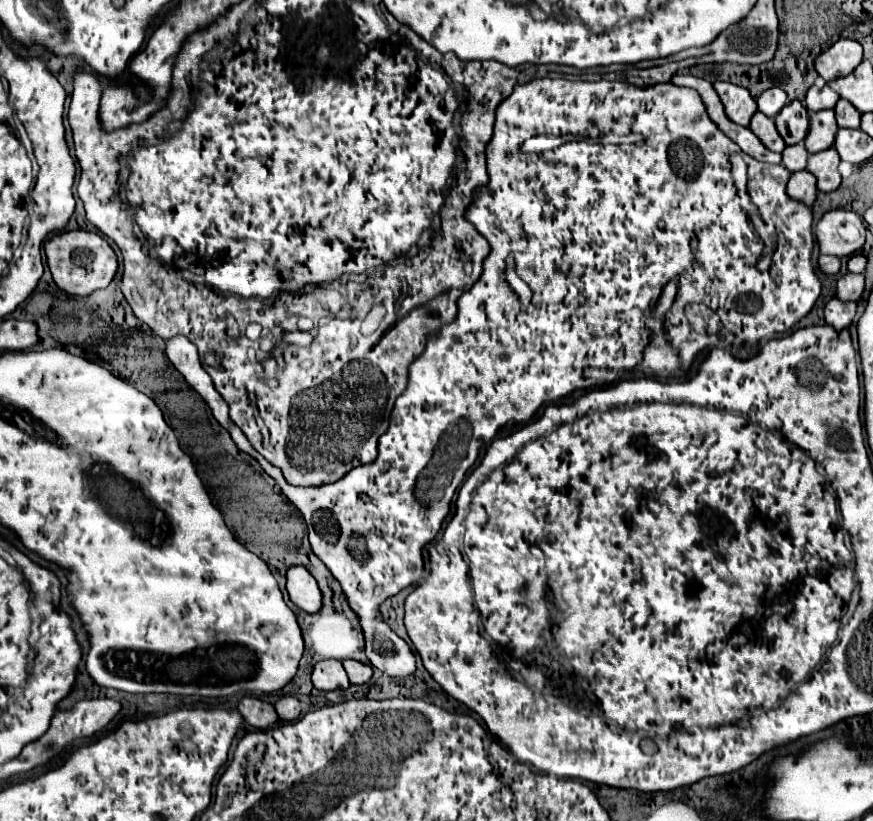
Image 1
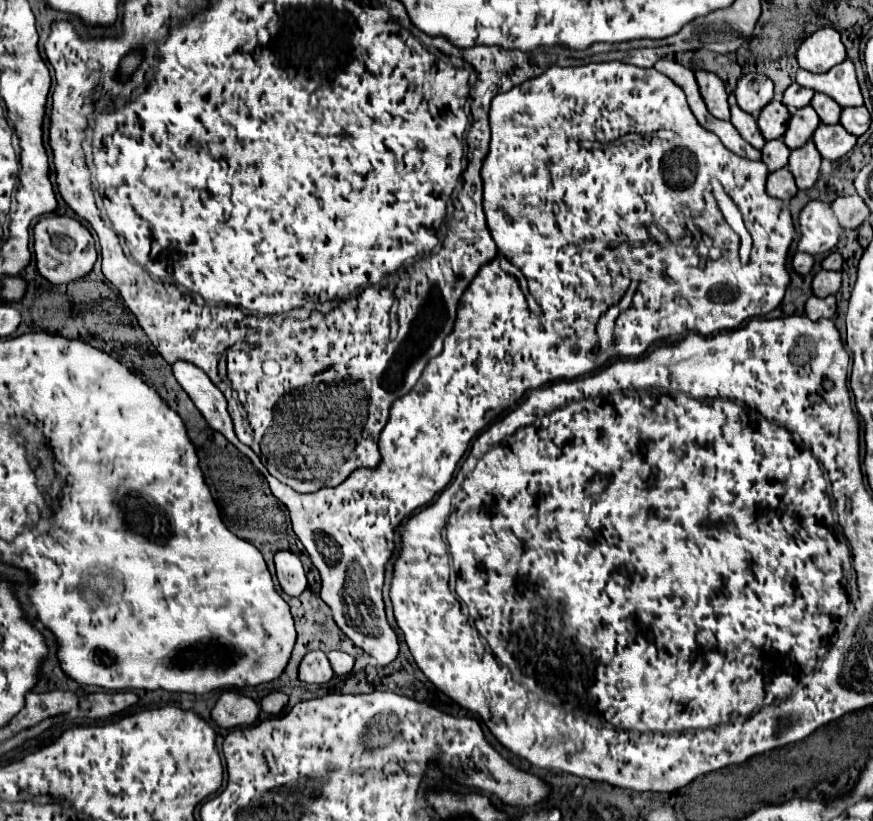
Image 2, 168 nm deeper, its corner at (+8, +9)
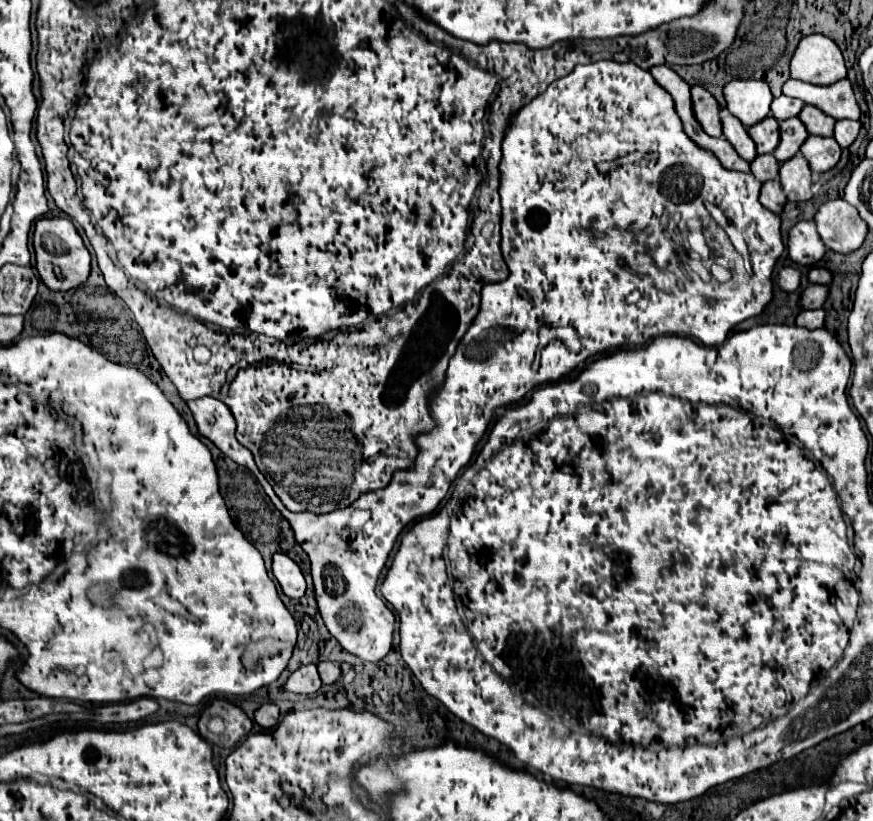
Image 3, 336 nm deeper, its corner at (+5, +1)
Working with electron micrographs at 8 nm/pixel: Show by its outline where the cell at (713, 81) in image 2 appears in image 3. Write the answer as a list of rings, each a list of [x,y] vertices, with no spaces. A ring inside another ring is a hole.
[[[701,86],[691,88],[691,102],[695,120],[699,120],[699,126],[703,132],[707,132],[713,138],[721,136],[721,120],[719,120],[719,106],[715,98]]]

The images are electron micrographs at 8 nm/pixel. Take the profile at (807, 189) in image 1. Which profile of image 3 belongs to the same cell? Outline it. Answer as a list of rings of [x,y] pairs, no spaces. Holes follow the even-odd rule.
[[[769,180],[769,182],[765,182],[763,188],[761,188],[759,200],[761,200],[761,204],[763,204],[765,208],[769,208],[771,212],[781,214],[787,198],[785,198],[785,194],[783,194],[783,190],[781,190],[779,180]]]

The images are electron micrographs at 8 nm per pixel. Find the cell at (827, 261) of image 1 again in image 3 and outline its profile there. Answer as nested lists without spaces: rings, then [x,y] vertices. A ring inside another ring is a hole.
[[[785,266],[779,270],[777,274],[777,286],[783,290],[783,292],[795,292],[801,284],[801,274],[799,270],[791,268],[791,266]]]

